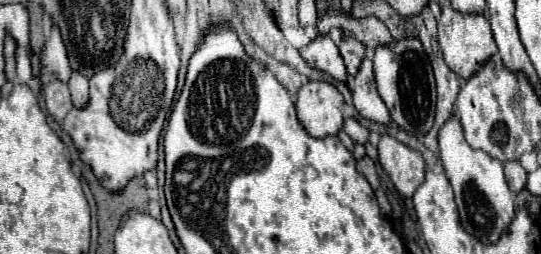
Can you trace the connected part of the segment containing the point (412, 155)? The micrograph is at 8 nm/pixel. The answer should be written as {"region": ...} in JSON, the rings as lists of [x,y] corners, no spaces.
{"region":[[[382,135],[378,143],[378,159],[382,169],[388,173],[396,191],[404,197],[412,197],[424,179],[424,159],[418,151],[404,143]]]}

